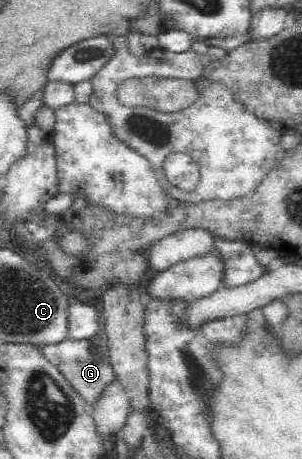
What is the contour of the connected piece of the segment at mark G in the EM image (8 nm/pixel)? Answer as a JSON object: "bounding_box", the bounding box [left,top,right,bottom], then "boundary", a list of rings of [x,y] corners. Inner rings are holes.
{"bounding_box":[41,338,116,403],"boundary":[[[65,338],[58,344],[41,345],[43,354],[51,363],[55,364],[61,370],[66,380],[73,386],[73,389],[85,400],[85,403],[93,403],[101,399],[101,393],[116,381],[115,370],[109,362],[109,353],[99,351],[99,345],[95,339],[87,338],[73,340]]]}

